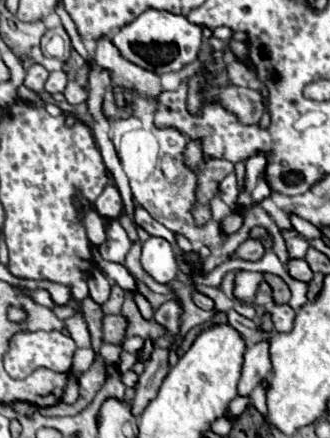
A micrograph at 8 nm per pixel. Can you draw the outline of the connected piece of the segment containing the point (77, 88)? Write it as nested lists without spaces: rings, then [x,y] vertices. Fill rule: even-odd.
[[[85,63],[79,73],[77,73],[77,79],[75,81],[69,81],[63,95],[67,99],[69,105],[77,105],[77,103],[83,103],[87,99],[87,71],[89,71],[89,65]]]

